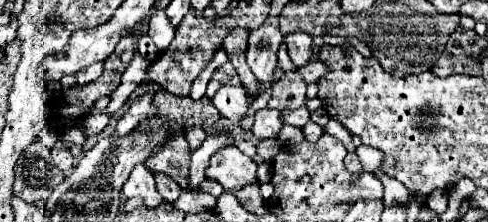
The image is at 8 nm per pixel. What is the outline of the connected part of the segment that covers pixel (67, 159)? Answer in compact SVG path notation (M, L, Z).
M60 149L51 151L51 159L53 164L60 169L64 174L68 174L73 168L73 156L67 149Z

